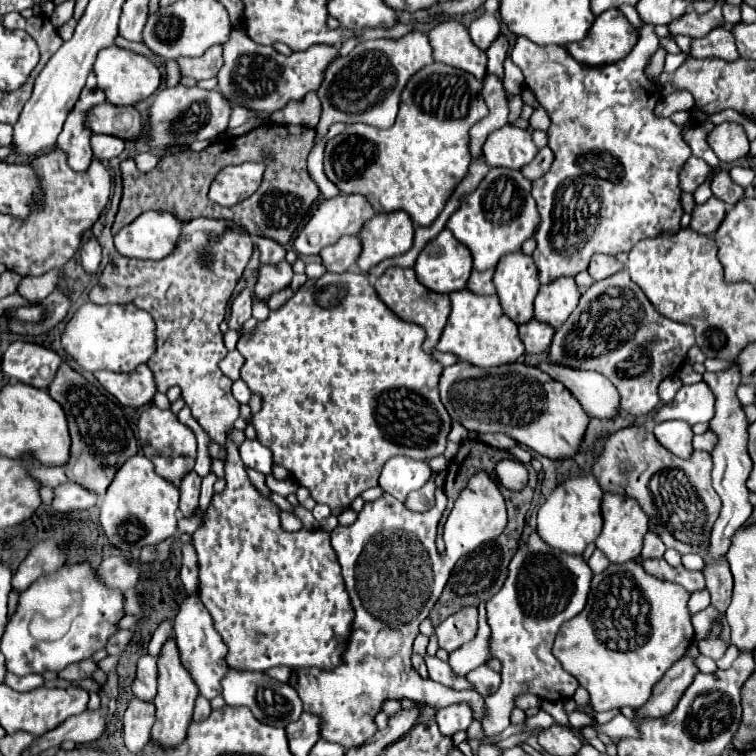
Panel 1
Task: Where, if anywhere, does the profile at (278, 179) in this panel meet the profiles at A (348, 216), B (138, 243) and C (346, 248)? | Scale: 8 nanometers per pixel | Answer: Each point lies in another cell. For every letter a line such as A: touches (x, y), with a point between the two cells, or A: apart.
A: touches (314, 210)
B: touches (153, 210)
C: apart

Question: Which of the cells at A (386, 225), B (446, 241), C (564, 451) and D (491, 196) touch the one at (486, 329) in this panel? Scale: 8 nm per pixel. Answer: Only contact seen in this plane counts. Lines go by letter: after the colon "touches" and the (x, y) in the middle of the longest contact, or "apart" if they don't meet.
A: apart
B: touches (457, 290)
C: touches (485, 367)
D: apart

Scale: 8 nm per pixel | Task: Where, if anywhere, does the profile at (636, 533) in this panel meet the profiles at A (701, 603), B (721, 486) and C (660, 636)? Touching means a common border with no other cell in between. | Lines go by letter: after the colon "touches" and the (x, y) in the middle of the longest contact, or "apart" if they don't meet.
A: apart
B: apart
C: touches (625, 562)

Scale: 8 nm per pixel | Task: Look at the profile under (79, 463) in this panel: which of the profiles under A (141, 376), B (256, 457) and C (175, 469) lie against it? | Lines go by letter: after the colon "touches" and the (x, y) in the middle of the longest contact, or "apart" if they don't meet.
A: touches (99, 386)
B: apart
C: touches (137, 439)

